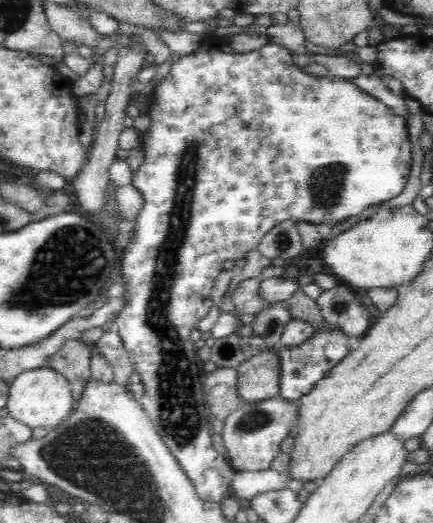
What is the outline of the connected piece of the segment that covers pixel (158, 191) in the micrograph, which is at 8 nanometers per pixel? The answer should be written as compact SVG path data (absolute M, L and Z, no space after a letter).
M268 43L247 53L236 53L228 49L223 51L211 49L205 52L195 50L189 55L184 55L173 62L167 77L152 90L146 109L151 116L152 125L146 134L141 135L140 150L144 152L144 163L131 178L131 184L144 198L144 207L135 220L135 235L125 251L120 252L120 271L126 279L127 286L124 308L113 323L128 353L133 371L139 375L144 387L144 394L139 399L139 404L180 463L182 470L192 481L197 495L204 501L218 502L224 492L231 488L232 468L220 457L213 445L212 432L210 432L212 430L211 419L206 411L206 398L203 394L203 383L200 382L200 370L198 366L194 366L196 347L190 340L190 332L197 328L198 322L208 314L212 306L210 288L214 286L217 277L224 270L224 262L244 260L246 252L256 249L268 231L285 220L329 226L334 222L344 222L352 216L362 214L368 208L379 206L380 202L399 196L407 186L413 163L407 120L377 98L364 93L349 79L317 77L302 72L300 67L294 65L288 49L276 43Z

